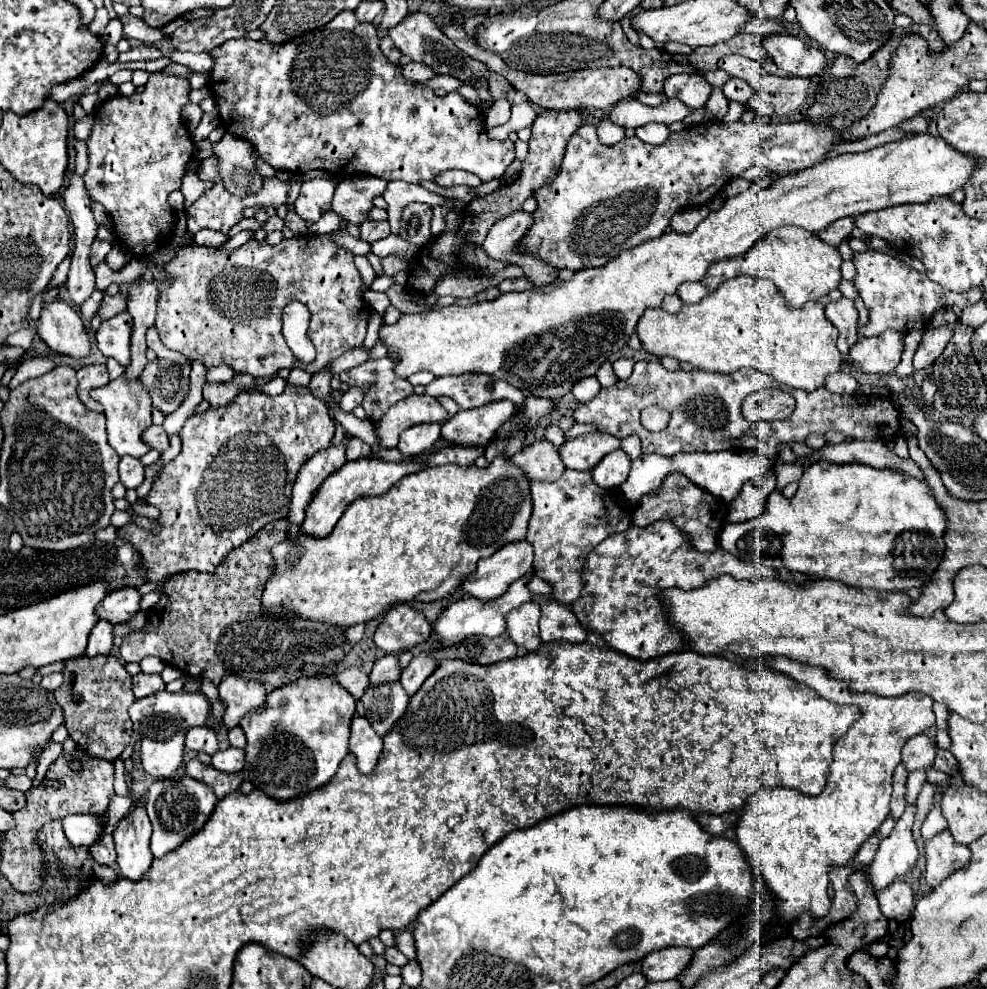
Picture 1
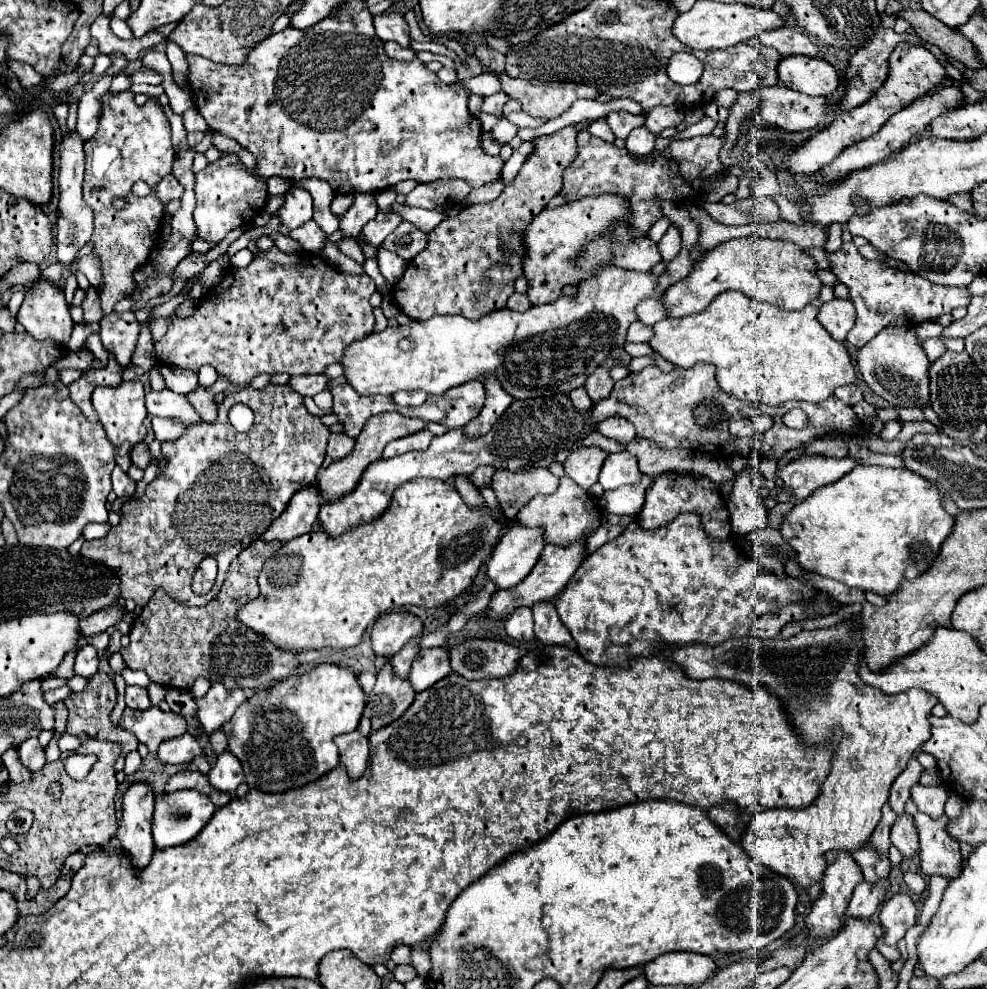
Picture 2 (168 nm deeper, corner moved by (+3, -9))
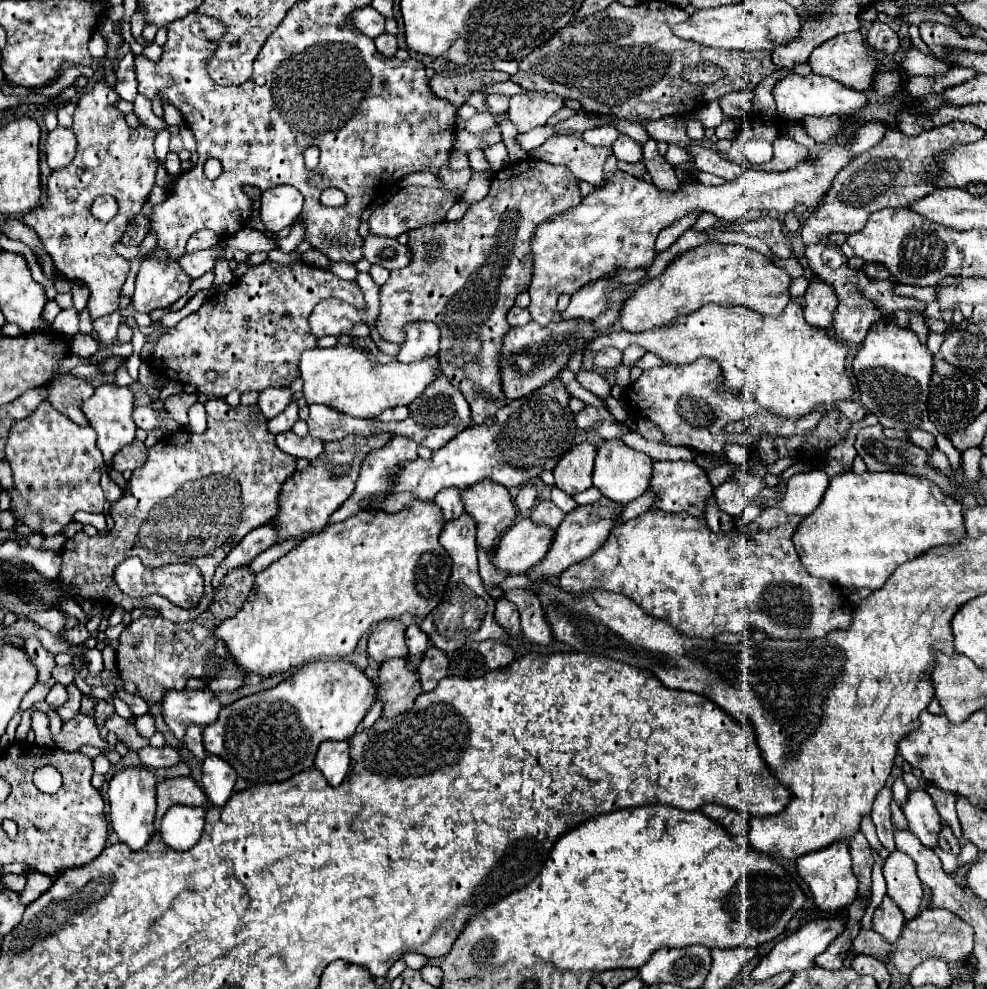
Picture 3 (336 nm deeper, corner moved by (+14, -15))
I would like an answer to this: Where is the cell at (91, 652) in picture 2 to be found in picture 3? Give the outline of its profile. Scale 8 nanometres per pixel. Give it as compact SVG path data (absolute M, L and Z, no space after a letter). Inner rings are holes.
M64 665L64 667L54 667L52 671L52 677L62 683L62 685L70 685L74 681L74 669L72 665Z

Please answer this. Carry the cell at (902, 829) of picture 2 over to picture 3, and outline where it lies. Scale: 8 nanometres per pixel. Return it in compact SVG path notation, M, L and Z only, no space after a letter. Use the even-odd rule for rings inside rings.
M896 849L884 863L884 879L888 883L888 895L902 909L904 919L914 919L920 913L924 889L912 859Z

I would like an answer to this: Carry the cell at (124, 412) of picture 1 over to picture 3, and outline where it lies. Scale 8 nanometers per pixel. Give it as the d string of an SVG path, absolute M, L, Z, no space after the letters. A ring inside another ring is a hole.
M104 383L96 387L94 395L82 403L82 413L86 415L90 427L96 429L96 435L98 435L96 447L100 447L106 465L112 463L112 457L116 451L120 451L122 447L134 441L136 425L132 421L132 403L134 403L134 395L130 387L118 387L114 383Z

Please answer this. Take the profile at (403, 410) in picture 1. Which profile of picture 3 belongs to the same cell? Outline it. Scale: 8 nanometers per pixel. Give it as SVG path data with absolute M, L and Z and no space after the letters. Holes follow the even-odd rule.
M348 435L340 441L326 443L320 459L310 461L310 465L302 471L296 471L292 477L286 479L278 499L278 513L274 517L276 535L282 543L286 539L294 539L306 533L318 533L328 525L330 515L352 495L360 465L364 457L372 451L378 451L382 445L390 441L390 435L374 435L374 437L356 437Z

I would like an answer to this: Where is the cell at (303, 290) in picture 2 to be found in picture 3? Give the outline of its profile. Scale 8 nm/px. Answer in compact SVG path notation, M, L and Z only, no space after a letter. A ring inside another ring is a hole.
M264 261L262 265L248 269L226 293L212 295L196 313L184 317L176 327L162 335L150 359L150 367L154 373L158 371L158 375L168 377L172 381L194 383L200 393L218 399L224 399L232 389L238 389L240 393L260 393L266 387L288 387L294 379L298 379L298 353L316 347L316 337L312 337L308 329L308 315L312 313L318 301L328 297L338 297L354 305L356 309L366 309L362 291L356 281L344 281L326 269L310 267L302 261L296 261L292 265ZM210 369L218 375L214 383L204 379L204 373Z

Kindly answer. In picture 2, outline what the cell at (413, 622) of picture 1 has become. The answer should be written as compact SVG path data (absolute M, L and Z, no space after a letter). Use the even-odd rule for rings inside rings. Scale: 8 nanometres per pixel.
M389 613L377 619L371 631L371 647L375 655L393 657L407 641L423 635L423 623L411 613Z

